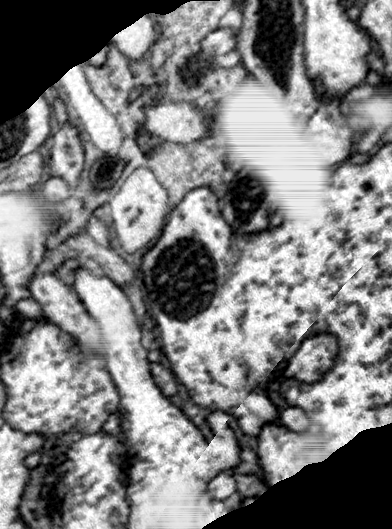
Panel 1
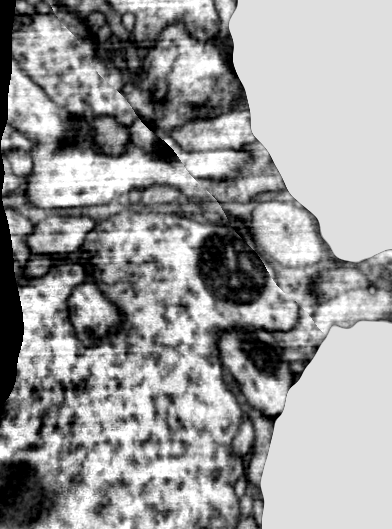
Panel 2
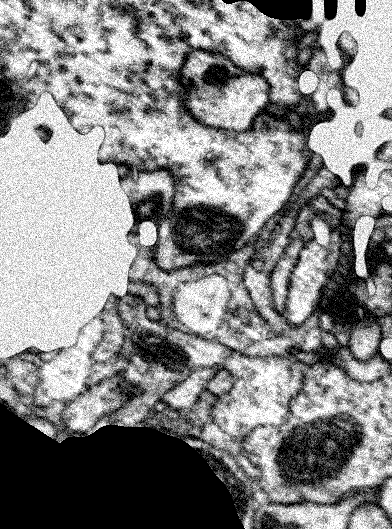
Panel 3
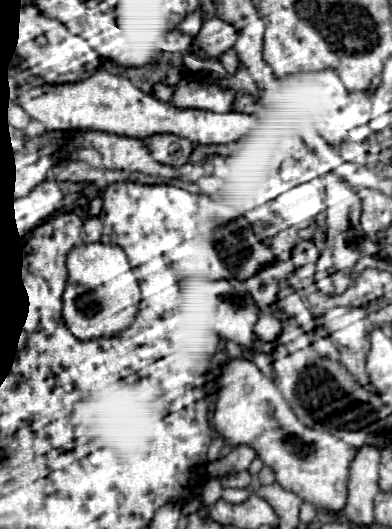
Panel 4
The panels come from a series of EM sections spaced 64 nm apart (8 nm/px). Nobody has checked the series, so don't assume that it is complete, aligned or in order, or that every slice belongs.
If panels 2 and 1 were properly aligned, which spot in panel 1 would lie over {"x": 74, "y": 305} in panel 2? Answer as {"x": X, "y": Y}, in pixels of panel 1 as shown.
{"x": 313, "y": 371}

